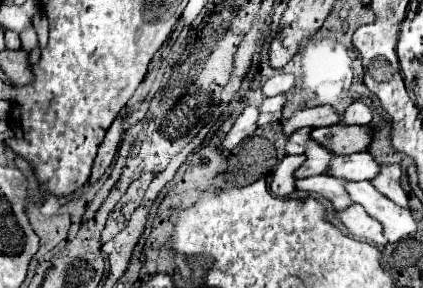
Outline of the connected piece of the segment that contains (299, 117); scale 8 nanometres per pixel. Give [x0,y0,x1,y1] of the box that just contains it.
[284,105,342,135]

